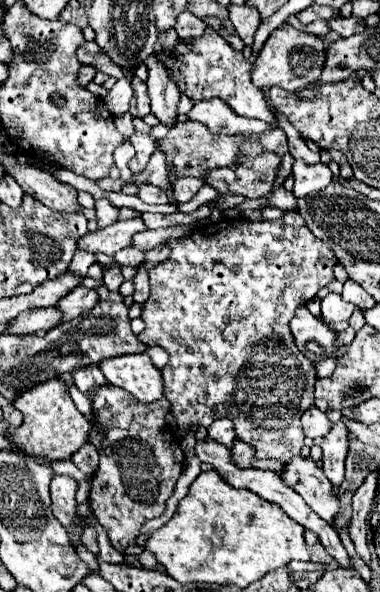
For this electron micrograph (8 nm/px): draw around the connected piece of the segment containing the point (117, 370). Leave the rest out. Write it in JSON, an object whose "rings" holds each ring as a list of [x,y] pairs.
{"rings":[[[129,354],[101,360],[99,370],[105,374],[109,384],[125,388],[139,402],[147,404],[163,396],[161,372],[153,366],[147,354]]]}

